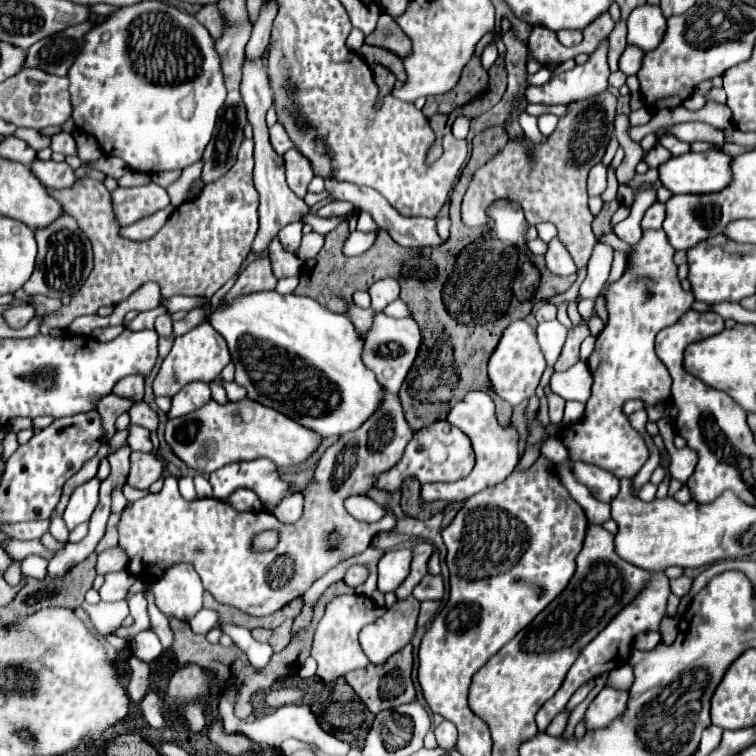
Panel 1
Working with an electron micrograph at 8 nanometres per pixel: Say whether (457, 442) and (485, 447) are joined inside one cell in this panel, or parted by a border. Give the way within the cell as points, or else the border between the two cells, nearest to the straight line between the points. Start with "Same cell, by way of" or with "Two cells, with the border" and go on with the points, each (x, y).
Two cells, with the border (452, 482), (465, 479), (472, 472), (472, 469), (475, 467), (475, 451), (473, 450), (470, 438), (461, 429), (458, 429), (458, 427), (447, 420)

